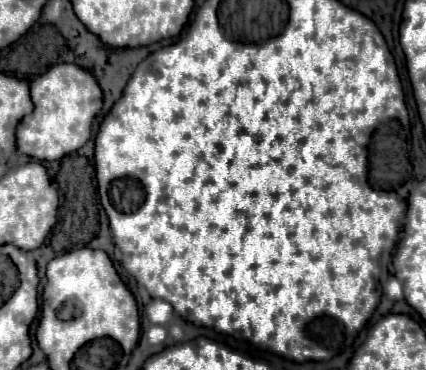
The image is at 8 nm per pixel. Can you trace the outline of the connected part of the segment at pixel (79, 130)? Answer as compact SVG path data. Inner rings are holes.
M56 64L32 82L32 100L34 112L16 130L18 150L36 160L60 160L88 142L92 122L102 110L102 88L88 70L76 64Z

